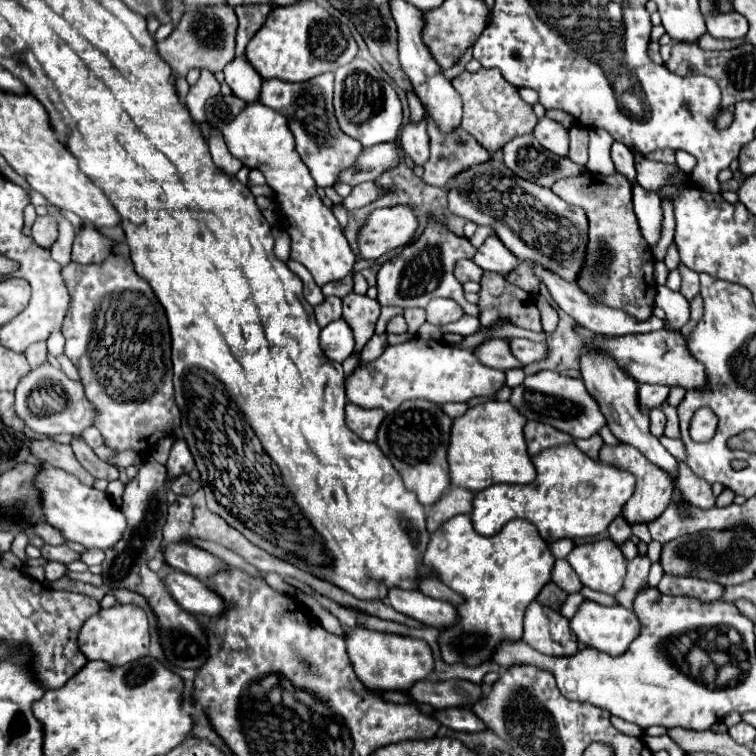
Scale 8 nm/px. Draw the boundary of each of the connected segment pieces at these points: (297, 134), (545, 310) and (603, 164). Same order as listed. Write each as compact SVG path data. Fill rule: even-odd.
M324 73L304 83L284 83L280 79L266 79L260 93L260 103L282 113L288 119L290 131L296 139L296 151L300 153L318 187L334 185L340 169L344 169L344 165L352 165L354 157L362 151L362 145L358 141L352 141L352 137L344 137L344 133L340 133L340 127L336 125L332 107L332 87L334 75Z
M536 295L536 305L540 309L540 315L542 315L542 327L546 333L552 333L558 325L558 313L556 309L542 297L542 295Z
M590 129L590 161L586 167L592 173L604 173L604 175L616 173L614 163L610 159L610 145L612 143L614 143L614 139L610 137L608 131Z

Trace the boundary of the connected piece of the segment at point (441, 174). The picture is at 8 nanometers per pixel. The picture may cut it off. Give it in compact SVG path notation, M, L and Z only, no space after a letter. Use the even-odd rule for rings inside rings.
M424 113L430 135L430 159L424 163L422 181L432 187L444 187L460 169L490 159L490 153L464 129L442 133L436 121Z

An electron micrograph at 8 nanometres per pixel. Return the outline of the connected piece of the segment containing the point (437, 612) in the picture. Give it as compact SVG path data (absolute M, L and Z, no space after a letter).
M390 587L386 599L396 611L408 617L414 617L422 621L424 625L430 625L436 629L448 627L456 621L456 611L452 605L448 605L446 601L432 599L416 589L392 589Z

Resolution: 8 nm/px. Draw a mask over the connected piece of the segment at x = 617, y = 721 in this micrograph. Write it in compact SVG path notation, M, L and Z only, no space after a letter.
M614 715L610 719L612 719L612 725L616 725L616 729L620 733L624 733L624 735L634 735L634 737L642 737L644 735L644 731L638 725L632 725L632 723L628 723L628 721L620 719L620 717L614 717Z

